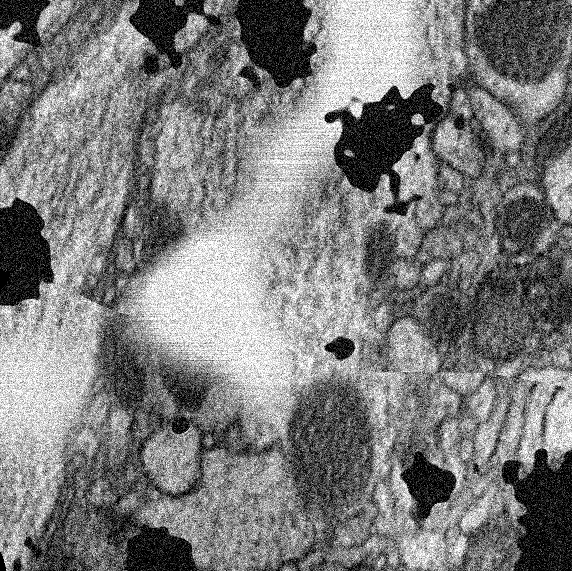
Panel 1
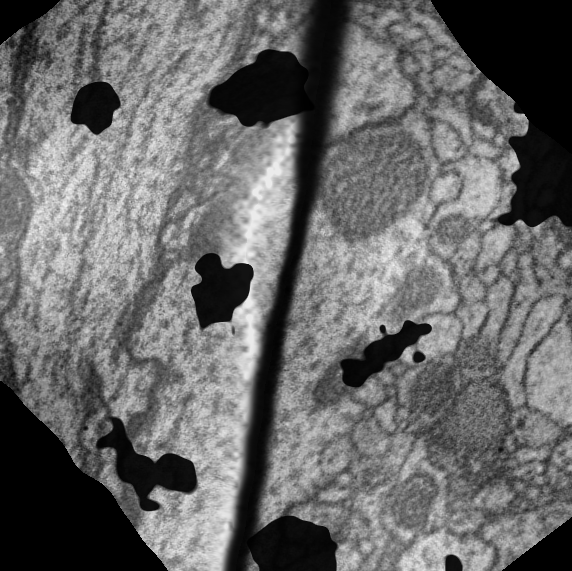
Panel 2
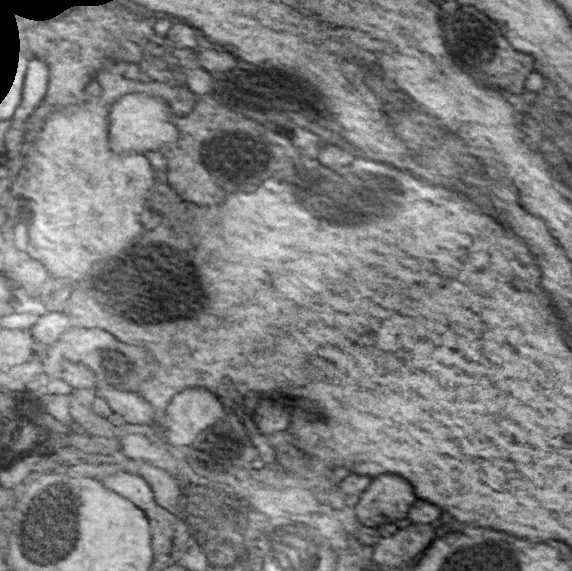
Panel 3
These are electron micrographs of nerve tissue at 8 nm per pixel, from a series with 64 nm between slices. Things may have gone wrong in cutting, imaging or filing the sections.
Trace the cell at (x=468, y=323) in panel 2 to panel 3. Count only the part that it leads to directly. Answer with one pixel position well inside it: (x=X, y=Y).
(x=136, y=446)

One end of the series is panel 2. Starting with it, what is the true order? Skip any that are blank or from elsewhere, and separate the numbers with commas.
2, 1, 3

